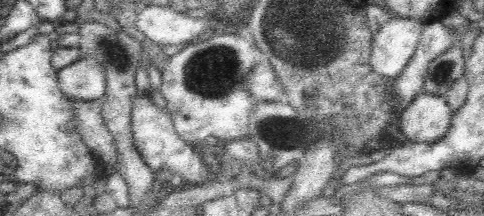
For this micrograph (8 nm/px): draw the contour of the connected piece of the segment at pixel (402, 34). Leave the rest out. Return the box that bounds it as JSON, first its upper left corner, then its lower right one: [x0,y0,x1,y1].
[370,17,424,77]

